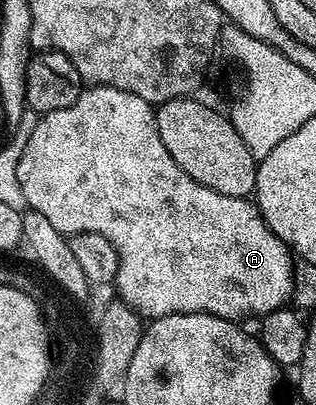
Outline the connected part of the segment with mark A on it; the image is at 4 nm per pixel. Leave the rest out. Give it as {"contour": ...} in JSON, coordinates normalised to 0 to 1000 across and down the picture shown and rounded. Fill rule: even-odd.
{"contour":[[[288,210],[263,217],[259,232],[241,244],[241,254],[228,254],[228,264],[190,264],[190,274],[130,281],[108,301],[89,363],[57,405],[57,440],[85,509],[127,521],[127,531],[139,531],[139,541],[152,541],[152,551],[165,551],[177,570],[212,580],[304,570],[304,580],[329,580],[329,590],[342,590],[342,600],[367,610],[373,677],[358,701],[386,721],[380,738],[453,785],[528,783],[547,773],[655,773],[674,783],[703,783],[715,793],[753,793],[769,788],[766,783],[826,788],[842,775],[896,760],[927,736],[937,635],[918,607],[902,605],[854,568],[801,494],[696,481],[696,472],[671,472],[671,462],[620,452],[620,442],[608,442],[595,422],[570,422],[570,412],[557,412],[557,393],[532,383],[532,363],[519,363],[506,343],[506,323],[494,314],[491,262],[443,244],[443,235],[418,235],[418,225],[380,225],[339,210]]]}

